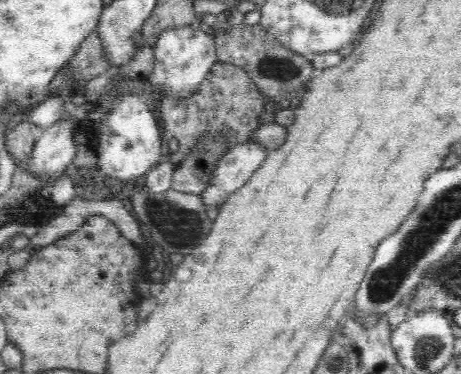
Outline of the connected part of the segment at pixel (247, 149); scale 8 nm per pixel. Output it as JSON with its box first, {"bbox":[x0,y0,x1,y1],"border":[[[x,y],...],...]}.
{"bbox":[200,141,269,211],"border":[[[251,141],[231,147],[221,158],[214,181],[209,182],[212,183],[211,186],[200,194],[204,209],[209,211],[211,206],[221,204],[219,199],[225,199],[225,195],[241,189],[249,181],[249,177],[263,165],[267,155],[269,148]]]}

